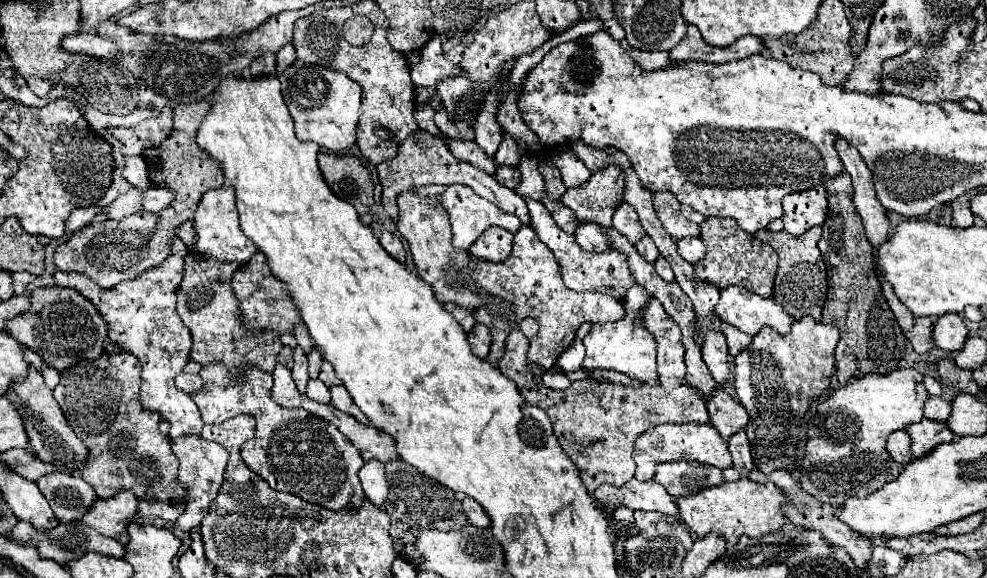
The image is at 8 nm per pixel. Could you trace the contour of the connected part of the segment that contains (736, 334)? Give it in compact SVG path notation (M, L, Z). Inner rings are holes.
M719 321L721 323L721 331L723 331L723 335L725 335L725 339L727 339L727 347L729 347L729 355L739 355L743 349L747 349L749 345L751 345L751 341L753 341L753 337L751 335L747 335L747 333L743 333L743 331L739 331L737 327L733 327L733 325L727 325L725 321Z

